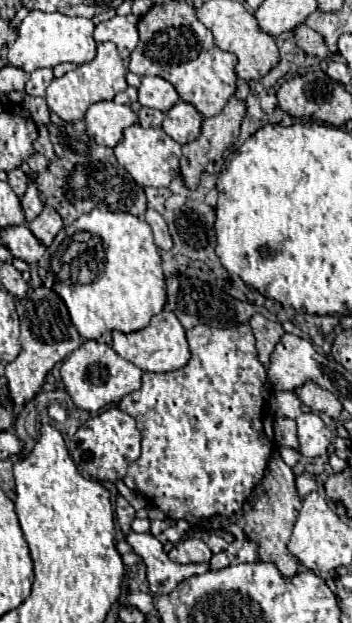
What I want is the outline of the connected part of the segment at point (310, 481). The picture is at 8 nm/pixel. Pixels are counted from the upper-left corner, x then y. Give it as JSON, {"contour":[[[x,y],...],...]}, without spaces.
{"contour":[[[300,473],[300,475],[296,475],[296,491],[298,491],[300,499],[304,499],[312,491],[318,491],[316,477],[312,473]]]}

